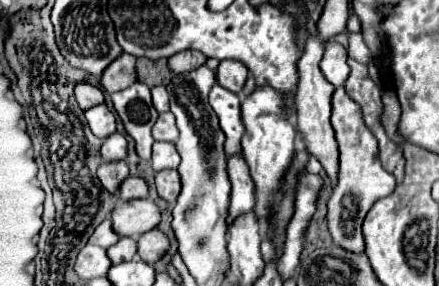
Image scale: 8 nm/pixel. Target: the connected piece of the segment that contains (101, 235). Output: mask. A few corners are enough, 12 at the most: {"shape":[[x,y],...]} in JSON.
{"shape":[[111,220],[95,228],[89,238],[101,248],[117,244],[121,236],[111,228]]}

